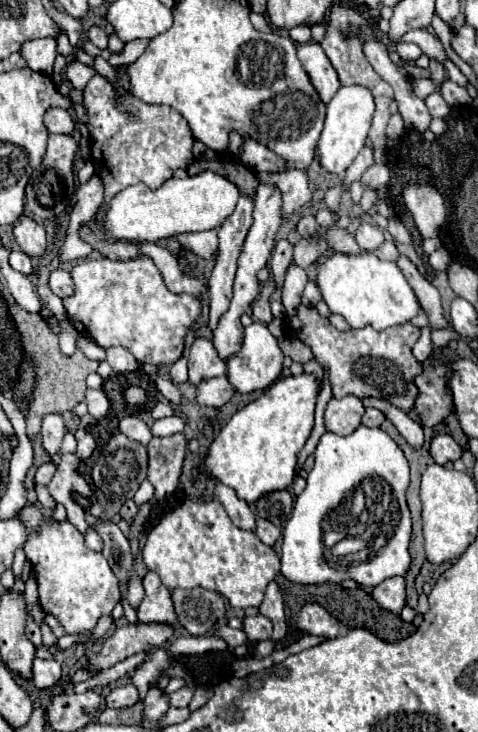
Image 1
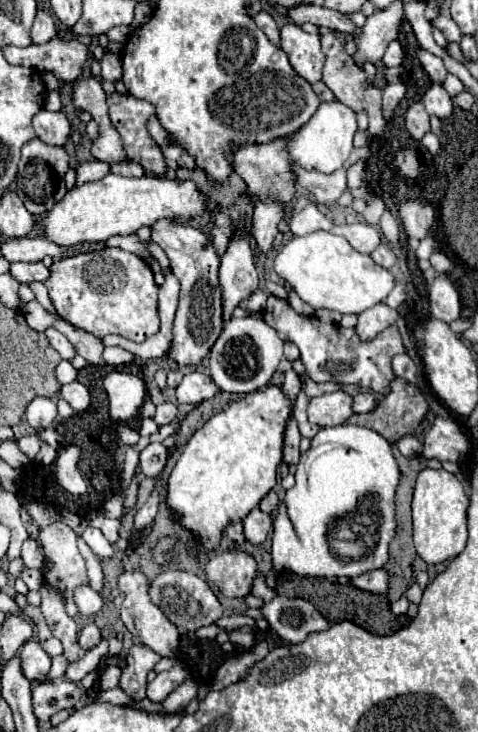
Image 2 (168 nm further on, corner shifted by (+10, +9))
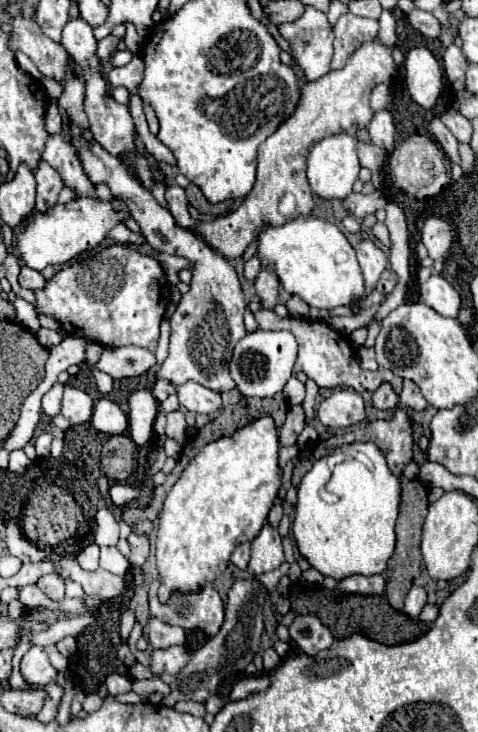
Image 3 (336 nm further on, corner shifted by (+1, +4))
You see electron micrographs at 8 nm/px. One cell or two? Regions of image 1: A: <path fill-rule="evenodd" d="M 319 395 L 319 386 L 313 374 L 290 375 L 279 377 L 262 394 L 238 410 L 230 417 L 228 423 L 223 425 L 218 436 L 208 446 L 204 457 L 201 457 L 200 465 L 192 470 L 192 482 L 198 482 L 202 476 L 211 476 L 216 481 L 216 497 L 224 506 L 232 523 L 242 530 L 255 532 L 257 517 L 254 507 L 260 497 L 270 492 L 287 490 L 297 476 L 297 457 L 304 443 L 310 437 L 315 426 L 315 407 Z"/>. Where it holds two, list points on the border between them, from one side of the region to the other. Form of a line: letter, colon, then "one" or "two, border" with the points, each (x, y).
A: two, border (216, 482), (220, 481), (227, 485), (240, 499), (253, 508)

